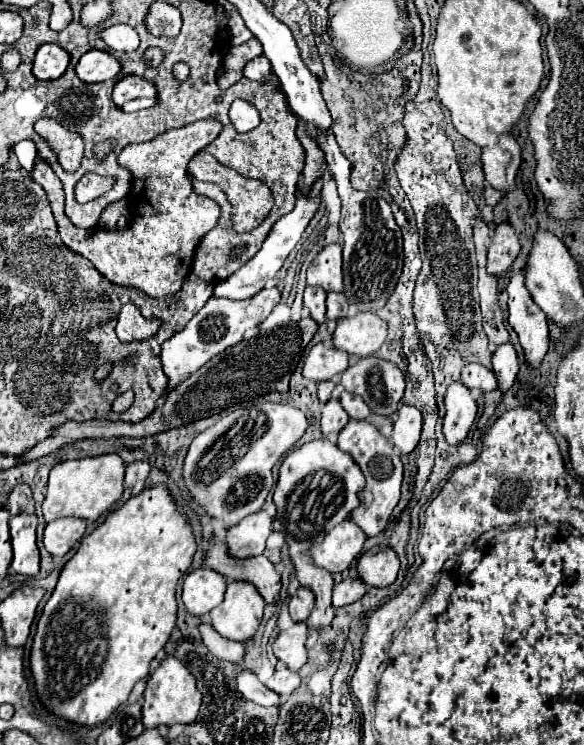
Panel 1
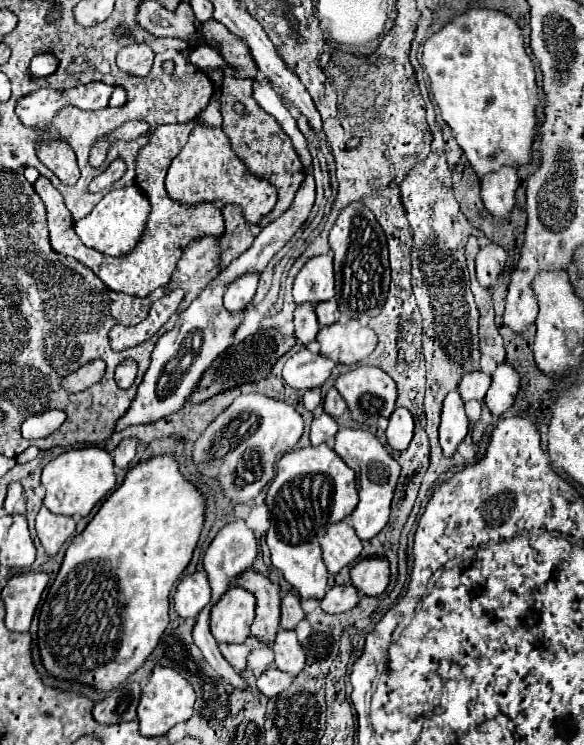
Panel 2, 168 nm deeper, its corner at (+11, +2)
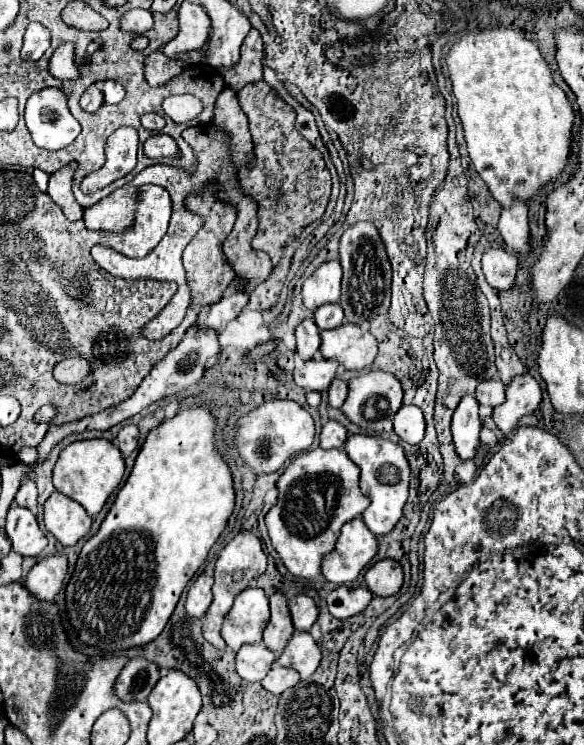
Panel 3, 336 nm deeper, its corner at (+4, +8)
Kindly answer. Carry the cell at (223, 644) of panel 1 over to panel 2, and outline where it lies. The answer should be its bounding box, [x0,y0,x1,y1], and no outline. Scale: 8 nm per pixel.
[220,643,252,671]

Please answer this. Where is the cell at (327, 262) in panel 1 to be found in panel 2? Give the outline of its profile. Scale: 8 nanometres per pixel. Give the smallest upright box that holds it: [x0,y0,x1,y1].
[294,255,334,303]

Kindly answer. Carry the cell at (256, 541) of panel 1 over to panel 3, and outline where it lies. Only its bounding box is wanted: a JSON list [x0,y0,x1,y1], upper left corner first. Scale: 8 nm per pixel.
[203,529,267,649]

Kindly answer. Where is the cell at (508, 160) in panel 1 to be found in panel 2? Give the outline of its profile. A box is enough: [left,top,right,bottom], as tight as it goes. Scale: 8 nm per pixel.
[482,167,520,219]

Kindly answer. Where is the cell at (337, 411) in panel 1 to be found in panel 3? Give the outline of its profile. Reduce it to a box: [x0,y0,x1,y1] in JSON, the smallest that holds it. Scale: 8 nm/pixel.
[319,419,347,449]

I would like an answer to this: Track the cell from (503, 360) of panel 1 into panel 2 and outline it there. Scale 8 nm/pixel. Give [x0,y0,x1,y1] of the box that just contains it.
[484,363,520,417]

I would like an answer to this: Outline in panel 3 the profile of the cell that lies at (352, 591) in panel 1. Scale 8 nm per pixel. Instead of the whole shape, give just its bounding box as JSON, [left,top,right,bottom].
[327,585,373,619]

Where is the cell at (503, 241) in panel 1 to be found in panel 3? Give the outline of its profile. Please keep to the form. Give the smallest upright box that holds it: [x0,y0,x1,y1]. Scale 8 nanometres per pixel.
[483,247,517,291]

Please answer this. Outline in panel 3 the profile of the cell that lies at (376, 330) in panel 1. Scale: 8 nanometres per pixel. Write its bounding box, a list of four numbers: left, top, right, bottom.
[321,323,377,369]

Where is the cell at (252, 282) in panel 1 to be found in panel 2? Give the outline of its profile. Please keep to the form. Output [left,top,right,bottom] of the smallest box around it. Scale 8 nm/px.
[224,273,258,313]

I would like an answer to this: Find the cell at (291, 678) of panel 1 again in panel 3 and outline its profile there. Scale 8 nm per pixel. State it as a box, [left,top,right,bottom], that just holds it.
[261,667,299,695]

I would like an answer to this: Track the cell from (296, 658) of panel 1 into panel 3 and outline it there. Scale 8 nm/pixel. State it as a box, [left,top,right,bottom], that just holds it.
[279,631,321,679]

